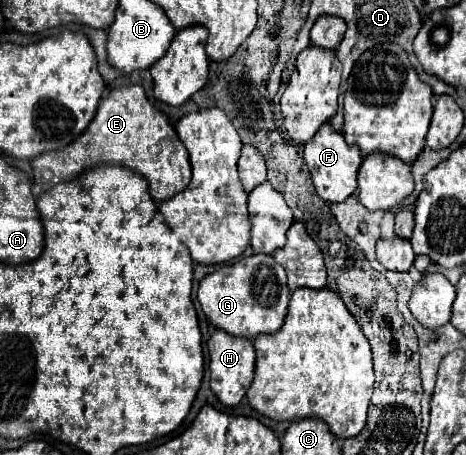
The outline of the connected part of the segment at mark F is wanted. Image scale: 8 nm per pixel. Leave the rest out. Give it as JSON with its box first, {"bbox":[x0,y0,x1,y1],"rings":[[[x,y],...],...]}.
{"bbox":[303,123,363,203],"rings":[[[325,123],[317,131],[317,135],[305,143],[303,157],[305,157],[305,165],[307,165],[307,169],[313,177],[315,189],[317,189],[321,199],[339,203],[339,201],[345,201],[349,195],[355,193],[355,189],[357,189],[357,171],[359,171],[359,165],[361,165],[363,157],[361,157],[357,145],[349,147],[345,143],[343,133],[335,131],[329,123]]]}

